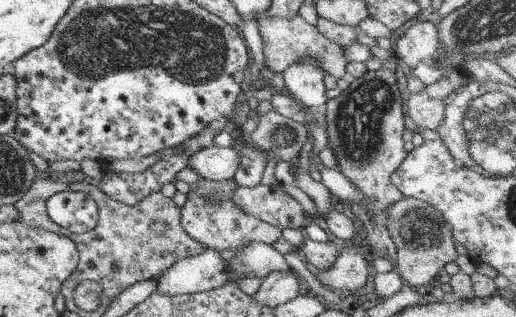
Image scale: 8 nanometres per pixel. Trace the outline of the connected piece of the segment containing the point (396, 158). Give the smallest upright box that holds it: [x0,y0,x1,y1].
[324,67,407,256]

